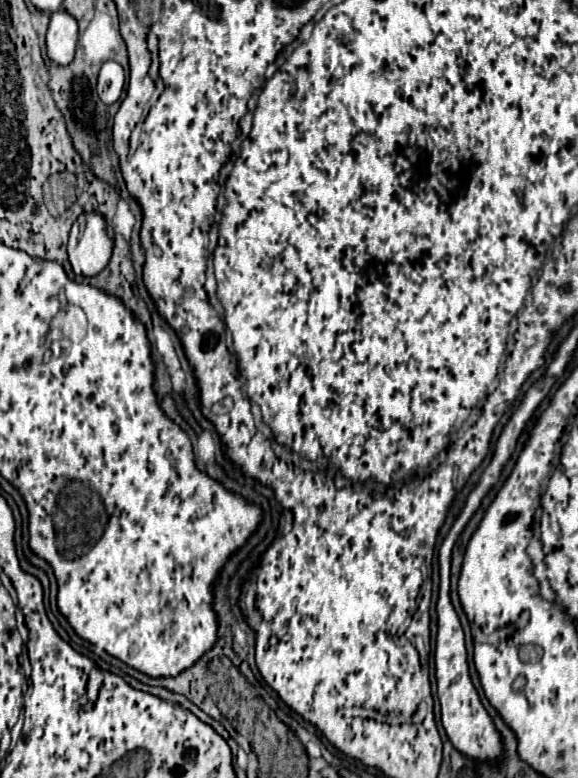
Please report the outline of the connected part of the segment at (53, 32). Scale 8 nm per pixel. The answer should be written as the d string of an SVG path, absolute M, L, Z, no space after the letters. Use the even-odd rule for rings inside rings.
M63 10L51 14L49 30L47 30L47 56L57 66L67 66L75 58L77 46L77 22L71 14L63 14Z

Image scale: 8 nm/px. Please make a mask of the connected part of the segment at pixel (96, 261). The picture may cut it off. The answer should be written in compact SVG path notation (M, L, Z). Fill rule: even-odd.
M81 214L69 234L67 254L77 276L97 276L109 262L113 240L107 236L101 214Z

